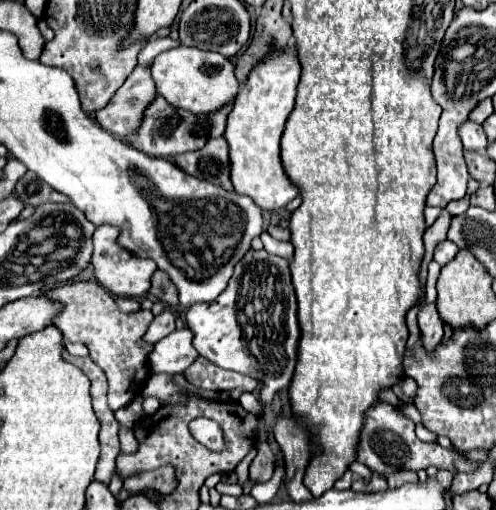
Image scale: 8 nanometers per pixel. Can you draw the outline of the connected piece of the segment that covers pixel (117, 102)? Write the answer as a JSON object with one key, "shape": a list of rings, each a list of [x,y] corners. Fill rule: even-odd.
{"shape":[[[167,36],[167,38],[151,38],[151,42],[147,42],[147,44],[141,48],[141,52],[139,52],[139,56],[137,56],[137,66],[135,66],[133,74],[131,74],[131,76],[123,82],[123,86],[113,94],[113,98],[109,100],[109,104],[107,104],[105,108],[101,108],[101,110],[95,112],[95,120],[99,122],[101,128],[105,128],[107,132],[119,136],[121,140],[127,140],[129,136],[137,134],[147,106],[149,106],[151,100],[157,96],[155,82],[153,82],[153,78],[151,78],[151,68],[149,68],[149,66],[153,64],[153,60],[155,60],[157,54],[161,54],[165,48],[175,48],[175,46],[179,46],[179,42],[177,42],[177,40],[171,40],[171,38]]]}

